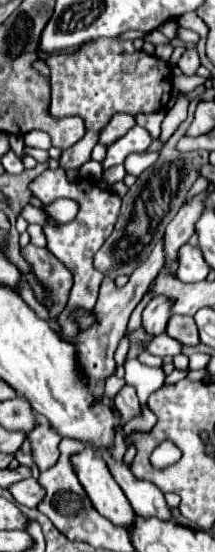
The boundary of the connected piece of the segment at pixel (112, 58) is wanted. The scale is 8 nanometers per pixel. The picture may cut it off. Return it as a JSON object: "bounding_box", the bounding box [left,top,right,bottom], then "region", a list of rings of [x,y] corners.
{"bounding_box":[46,38,172,170],"region":[[[122,38],[88,40],[72,54],[66,54],[66,52],[48,54],[46,66],[50,68],[50,80],[52,80],[52,104],[50,104],[52,116],[58,116],[58,118],[82,116],[86,122],[86,130],[88,130],[86,136],[78,144],[64,150],[64,154],[60,158],[62,168],[78,170],[84,162],[91,159],[92,148],[98,144],[98,134],[110,122],[112,114],[116,114],[116,112],[126,112],[126,114],[158,112],[168,104],[168,100],[172,96],[172,72],[170,72],[168,62],[136,50],[132,40],[122,40]]]}

